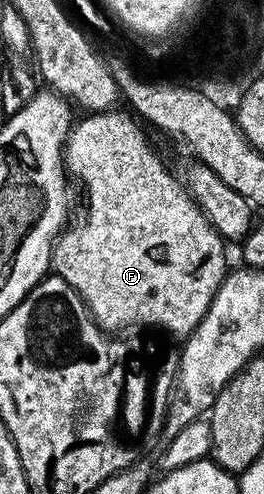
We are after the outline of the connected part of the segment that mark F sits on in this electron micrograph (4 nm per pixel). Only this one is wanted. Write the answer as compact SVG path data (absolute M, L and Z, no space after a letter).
M92 112L90 115L84 116L84 121L76 120L71 126L71 132L67 137L66 146L63 150L63 159L66 168L72 174L75 172L83 180L83 189L87 192L87 210L83 213L83 222L72 233L64 232L54 246L54 272L61 279L65 279L65 283L69 283L69 287L73 287L79 292L79 298L86 305L94 305L100 320L106 322L106 325L120 325L120 322L131 321L132 319L152 321L159 314L165 319L165 323L174 323L180 327L186 327L188 330L193 330L197 328L203 316L209 311L209 307L213 303L213 295L219 290L219 284L222 283L223 278L229 272L227 253L223 250L225 241L207 220L206 214L199 208L198 203L186 192L180 178L176 174L174 177L163 166L162 159L151 150L146 135L139 130L140 122L135 119L130 121L125 114L117 112Z

